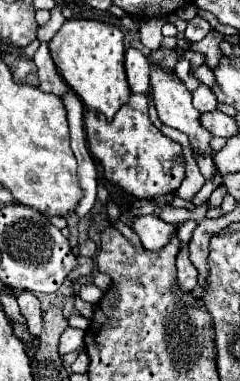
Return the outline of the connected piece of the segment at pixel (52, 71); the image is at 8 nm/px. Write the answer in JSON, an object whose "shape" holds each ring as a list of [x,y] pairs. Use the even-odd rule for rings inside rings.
{"shape":[[[41,43],[35,57],[33,57],[37,69],[39,69],[39,89],[45,93],[55,93],[55,95],[63,95],[65,91],[69,91],[69,87],[65,85],[65,81],[59,77],[57,67],[51,59],[51,51],[49,51],[49,43]]]}

